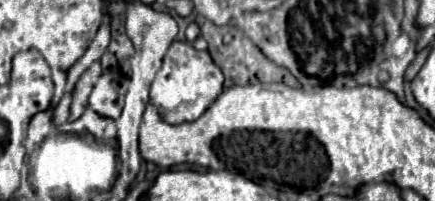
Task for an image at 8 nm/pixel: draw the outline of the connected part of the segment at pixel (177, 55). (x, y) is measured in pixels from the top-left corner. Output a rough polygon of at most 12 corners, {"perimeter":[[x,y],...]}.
{"perimeter":[[175,41],[149,103],[195,121],[223,91],[207,51]]}

